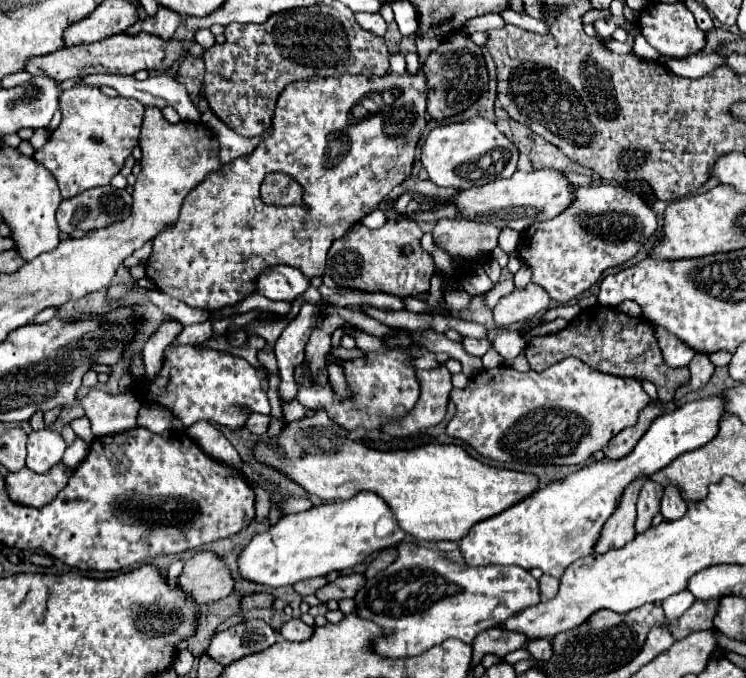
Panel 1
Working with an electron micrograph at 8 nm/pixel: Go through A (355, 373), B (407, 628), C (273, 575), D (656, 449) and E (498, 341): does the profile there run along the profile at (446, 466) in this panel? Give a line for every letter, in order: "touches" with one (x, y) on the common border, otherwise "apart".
A: touches (330, 417)
B: touches (416, 540)
C: touches (362, 491)
D: touches (498, 512)
E: apart

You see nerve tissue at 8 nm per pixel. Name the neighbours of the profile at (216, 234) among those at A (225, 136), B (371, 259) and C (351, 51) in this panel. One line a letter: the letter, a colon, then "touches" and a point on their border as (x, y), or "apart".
A: touches (249, 152)
B: touches (333, 242)
C: touches (320, 76)

